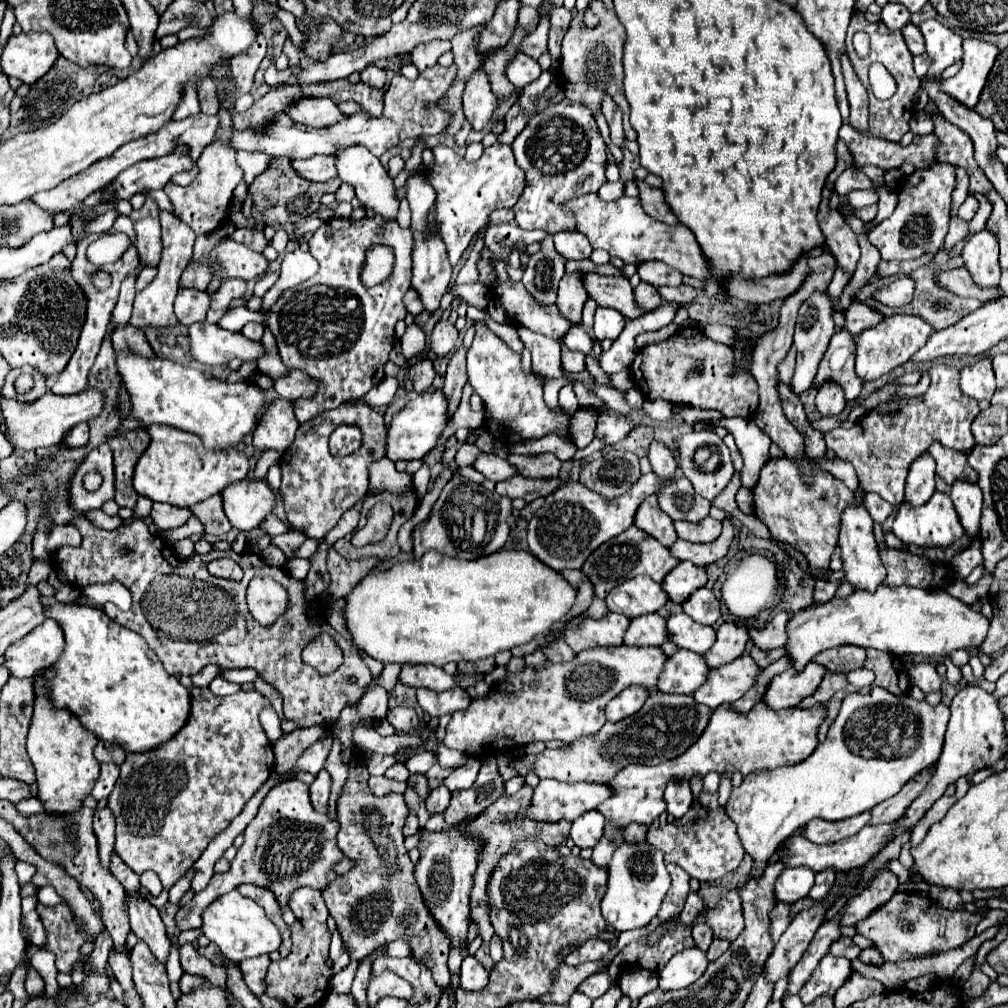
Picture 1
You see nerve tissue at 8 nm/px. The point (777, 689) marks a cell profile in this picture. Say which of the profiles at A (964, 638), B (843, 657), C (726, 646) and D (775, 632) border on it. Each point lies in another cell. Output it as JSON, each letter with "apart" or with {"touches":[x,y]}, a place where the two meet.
{"A":{"touches":[803,668]},"B":{"touches":[820,666]},"C":"apart","D":"apart"}

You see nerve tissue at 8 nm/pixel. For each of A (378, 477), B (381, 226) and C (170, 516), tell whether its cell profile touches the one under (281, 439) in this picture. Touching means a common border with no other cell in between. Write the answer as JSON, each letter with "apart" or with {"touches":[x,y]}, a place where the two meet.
{"A":"apart","B":{"touches":[294,414]},"C":"apart"}

